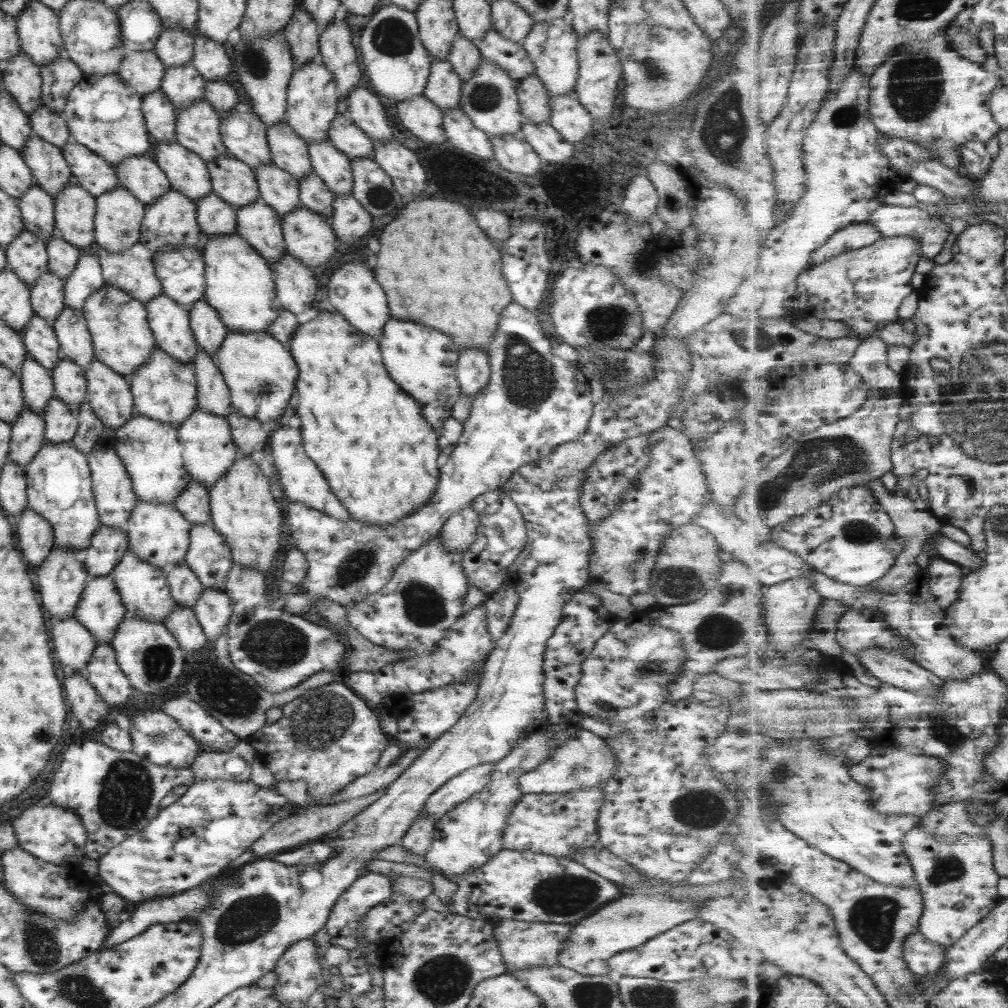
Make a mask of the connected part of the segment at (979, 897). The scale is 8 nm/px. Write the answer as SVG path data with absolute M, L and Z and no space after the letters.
M920 820L905 835L902 845L912 862L916 885L924 895L920 933L929 941L955 945L1000 905L997 890L1000 874L994 867L994 845L989 837L963 834L954 843L948 843Z

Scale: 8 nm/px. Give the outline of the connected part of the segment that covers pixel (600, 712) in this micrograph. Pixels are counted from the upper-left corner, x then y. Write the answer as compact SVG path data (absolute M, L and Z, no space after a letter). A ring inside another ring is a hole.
M633 614L630 618L615 620L607 632L595 641L591 653L581 664L581 678L573 688L577 710L589 717L609 719L621 724L653 711L653 708L665 702L667 685L673 683L677 673L681 673L681 665L685 663L685 653L681 646L682 642L675 631L663 628L653 621L644 623L633 618Z

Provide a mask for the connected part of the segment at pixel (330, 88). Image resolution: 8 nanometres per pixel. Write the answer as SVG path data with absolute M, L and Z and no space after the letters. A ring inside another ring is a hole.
M316 55L307 64L295 67L291 73L286 88L286 109L284 122L292 127L293 132L301 140L309 141L326 140L327 129L337 112L337 96L335 95L334 78L329 69L324 67ZM325 98L325 102L323 102Z

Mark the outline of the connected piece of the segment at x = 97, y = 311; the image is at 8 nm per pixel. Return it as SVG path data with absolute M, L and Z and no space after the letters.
M103 284L82 304L82 316L92 342L93 356L124 378L135 372L154 349L154 338L146 321L146 311L138 300L120 288Z

